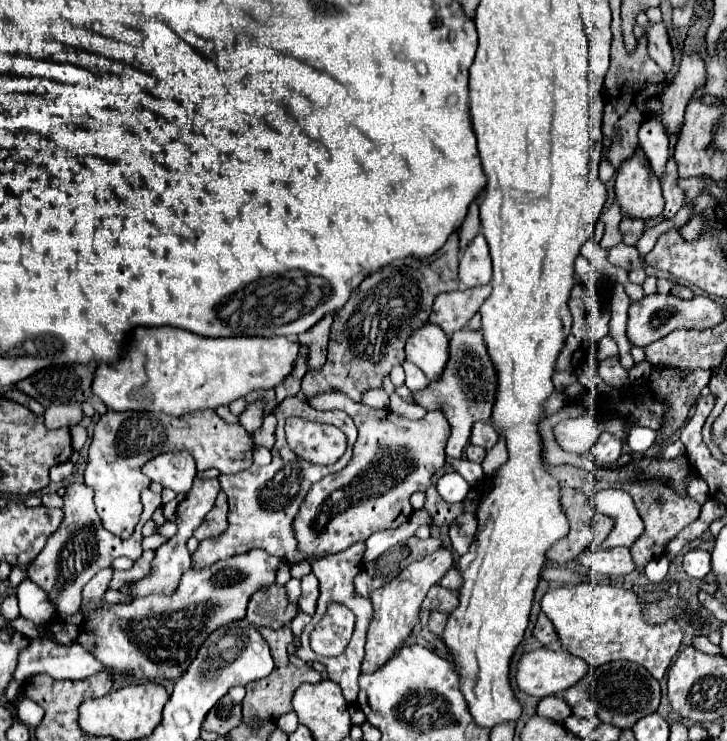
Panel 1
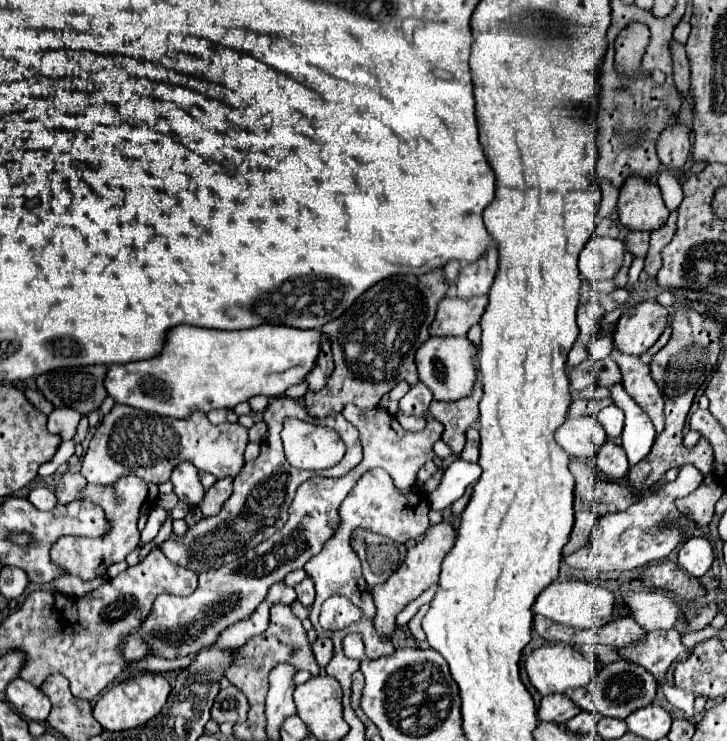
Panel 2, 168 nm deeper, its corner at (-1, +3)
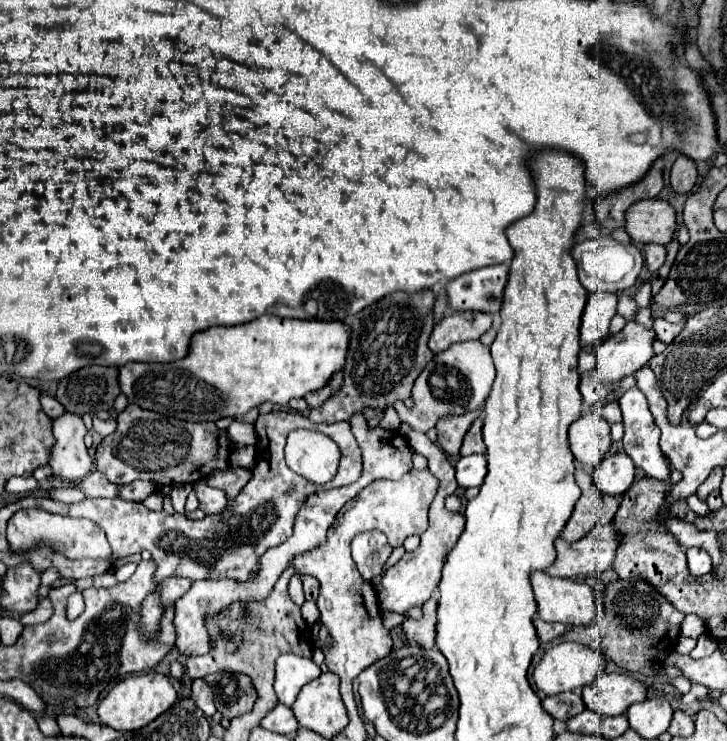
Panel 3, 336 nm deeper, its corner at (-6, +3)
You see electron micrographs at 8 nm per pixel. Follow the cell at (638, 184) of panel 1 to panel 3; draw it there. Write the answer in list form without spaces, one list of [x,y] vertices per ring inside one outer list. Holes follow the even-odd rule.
[[[646,199],[644,203],[634,203],[628,209],[626,225],[624,225],[626,233],[632,237],[634,243],[660,243],[660,245],[666,245],[672,241],[676,227],[678,225],[676,225],[674,209],[668,201],[662,201],[662,199]]]

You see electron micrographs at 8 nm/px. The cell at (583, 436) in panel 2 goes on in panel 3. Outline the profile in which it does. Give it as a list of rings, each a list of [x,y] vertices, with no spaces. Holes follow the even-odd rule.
[[[586,413],[570,425],[568,441],[576,461],[596,467],[610,449],[610,425],[598,413]]]

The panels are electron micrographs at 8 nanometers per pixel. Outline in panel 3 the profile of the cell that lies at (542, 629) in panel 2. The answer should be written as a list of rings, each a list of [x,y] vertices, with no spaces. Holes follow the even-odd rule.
[[[534,617],[534,627],[536,627],[536,633],[538,633],[538,639],[544,641],[544,643],[562,637],[570,629],[570,625],[564,625],[564,623],[546,623],[540,617]]]

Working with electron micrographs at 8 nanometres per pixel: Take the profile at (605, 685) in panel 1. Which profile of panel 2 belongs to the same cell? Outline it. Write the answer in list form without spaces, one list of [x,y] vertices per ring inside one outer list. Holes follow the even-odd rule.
[[[615,661],[607,667],[603,667],[593,679],[591,683],[587,683],[585,687],[579,687],[571,693],[573,703],[577,703],[583,711],[589,711],[589,703],[593,703],[595,711],[601,717],[615,717],[615,719],[625,719],[629,715],[629,711],[637,711],[641,707],[647,707],[653,703],[655,699],[655,691],[657,691],[657,681],[655,677],[645,671],[639,665],[633,663],[625,663],[625,661]]]

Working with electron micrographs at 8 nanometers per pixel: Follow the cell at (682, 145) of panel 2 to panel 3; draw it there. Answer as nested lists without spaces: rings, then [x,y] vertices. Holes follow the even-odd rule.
[[[678,155],[678,159],[674,161],[674,165],[670,169],[670,183],[672,183],[674,191],[678,191],[678,193],[690,191],[692,185],[696,183],[696,177],[698,177],[696,163],[690,157]]]

